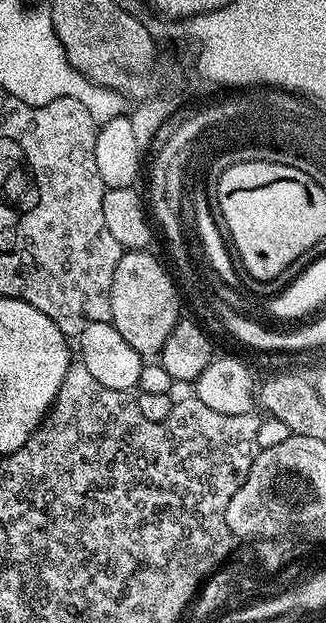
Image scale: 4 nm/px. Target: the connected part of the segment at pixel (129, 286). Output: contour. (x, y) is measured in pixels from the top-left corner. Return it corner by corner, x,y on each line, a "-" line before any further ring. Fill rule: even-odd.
123,250
120,261
116,265
116,273
112,273
110,322
120,333
120,337
124,337
124,341
128,341
128,345
132,345
132,349
136,349
144,357
157,356
161,352
164,341
168,341
168,333
172,333
172,329
156,329
156,309
160,311
162,299
164,305
168,307
166,301
172,299
170,291
169,279
166,279
166,275
163,275
154,260
134,261
134,251

